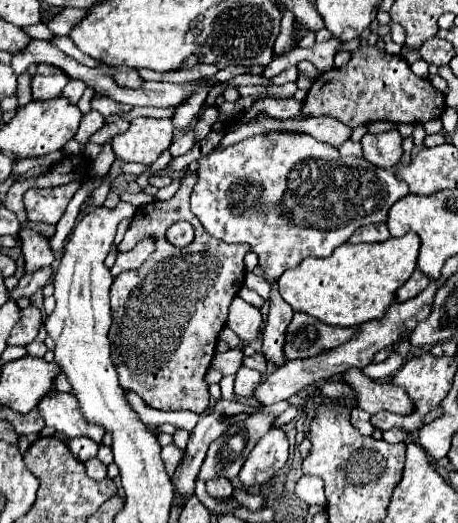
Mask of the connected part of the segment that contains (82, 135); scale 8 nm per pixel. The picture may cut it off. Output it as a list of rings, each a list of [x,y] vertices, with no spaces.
[[[90,111],[88,115],[84,115],[82,117],[82,121],[80,121],[80,127],[78,127],[78,133],[76,133],[76,141],[80,141],[80,143],[86,143],[88,141],[88,137],[92,135],[92,133],[96,133],[100,127],[104,125],[104,117],[102,115],[98,115],[98,111]]]

